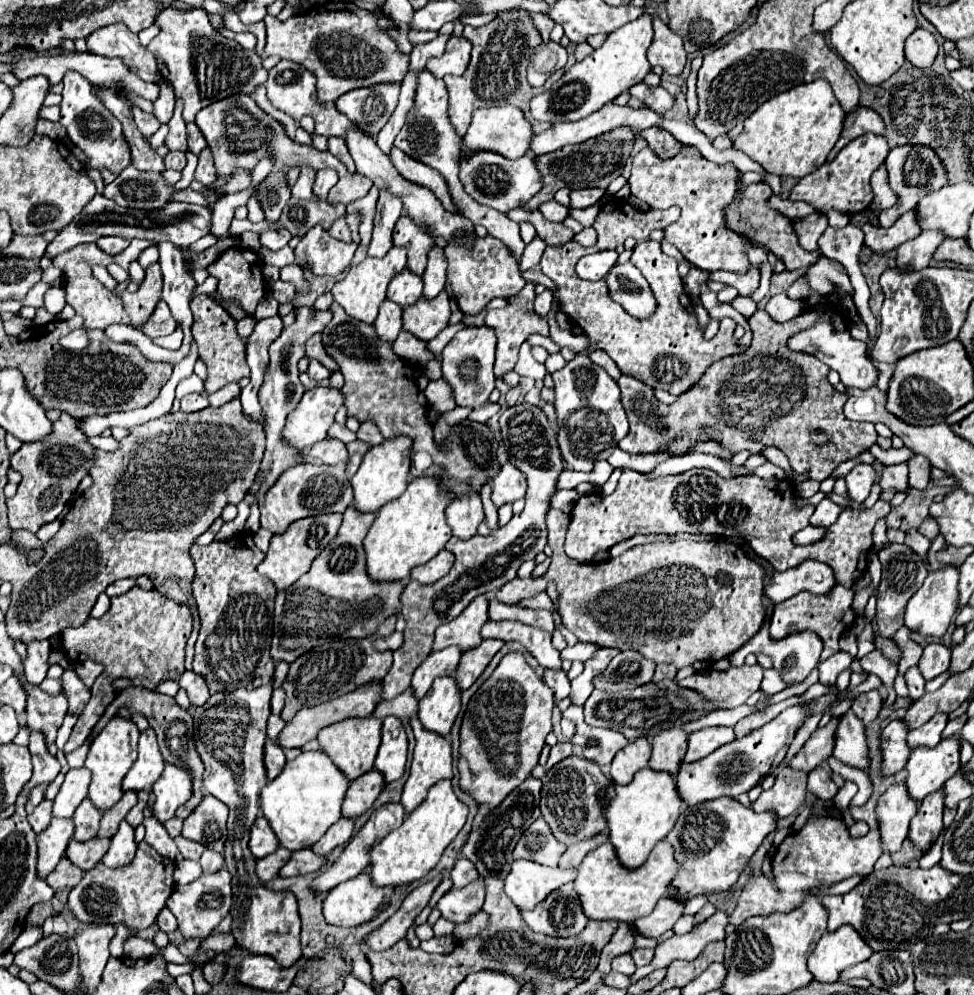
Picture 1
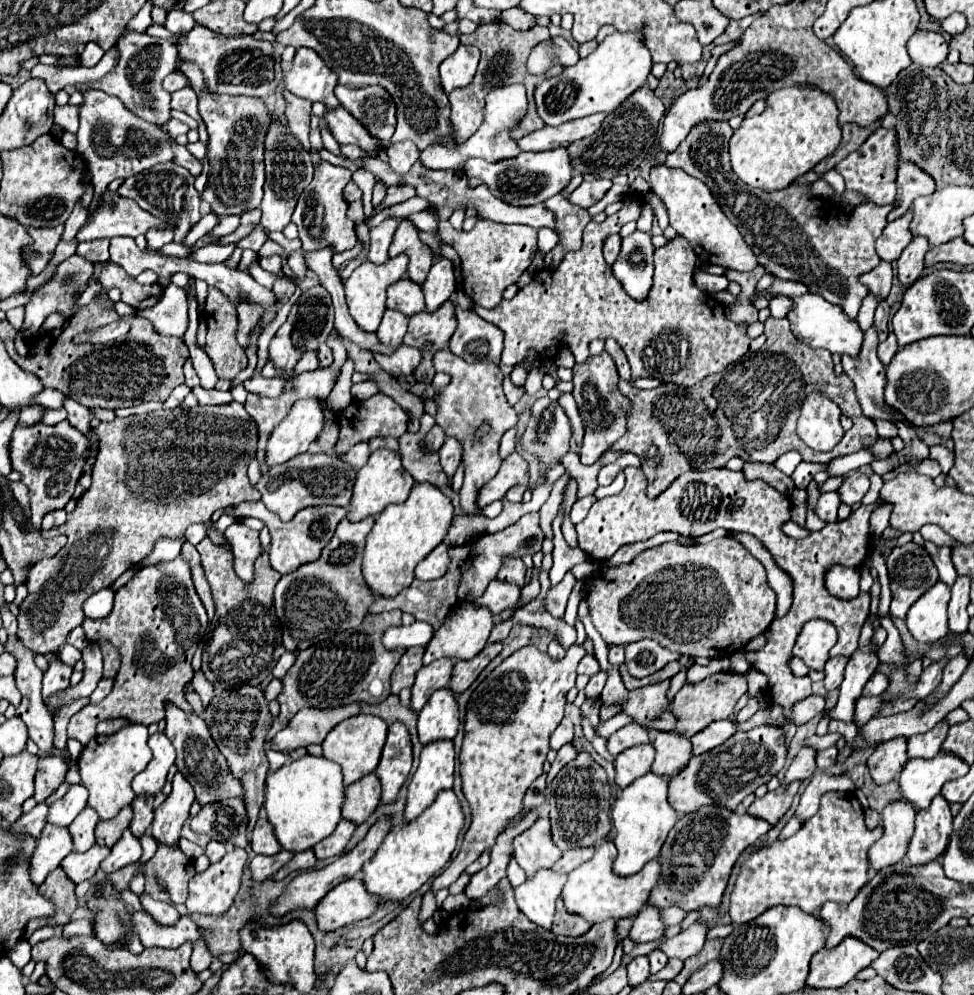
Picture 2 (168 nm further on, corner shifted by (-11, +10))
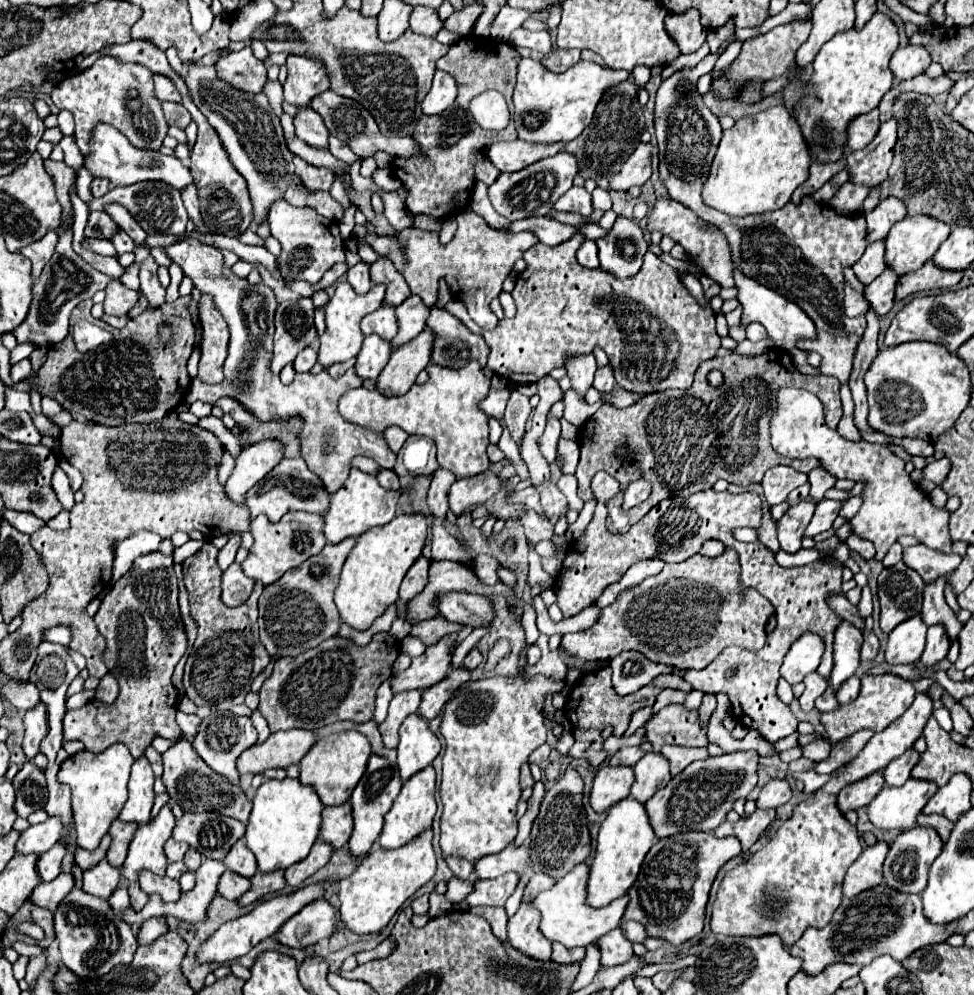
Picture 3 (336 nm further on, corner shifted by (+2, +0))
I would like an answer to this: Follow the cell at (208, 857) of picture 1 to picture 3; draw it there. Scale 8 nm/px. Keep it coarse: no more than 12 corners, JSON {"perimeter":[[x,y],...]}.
{"perimeter":[[189,848],[183,862],[189,870],[197,870],[203,856]]}

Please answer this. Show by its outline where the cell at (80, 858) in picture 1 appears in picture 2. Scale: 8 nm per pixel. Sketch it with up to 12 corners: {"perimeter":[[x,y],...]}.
{"perimeter":[[106,846],[68,854],[60,862],[68,880],[80,884],[96,874]]}

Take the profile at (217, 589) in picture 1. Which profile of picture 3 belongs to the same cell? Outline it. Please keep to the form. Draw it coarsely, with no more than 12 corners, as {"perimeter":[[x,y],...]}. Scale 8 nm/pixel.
{"perimeter":[[217,550],[183,560],[199,624],[185,692],[215,706],[271,656],[259,640],[255,582],[237,608],[221,602]]}

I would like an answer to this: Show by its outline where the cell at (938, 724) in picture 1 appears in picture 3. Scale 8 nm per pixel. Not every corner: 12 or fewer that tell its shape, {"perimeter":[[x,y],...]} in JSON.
{"perimeter":[[909,748],[885,770],[887,786],[901,786],[909,780],[911,768],[921,752]]}

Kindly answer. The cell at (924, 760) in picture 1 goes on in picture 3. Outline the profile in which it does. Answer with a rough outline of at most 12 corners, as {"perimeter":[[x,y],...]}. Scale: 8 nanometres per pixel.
{"perimeter":[[915,778],[885,786],[867,808],[881,830],[907,830],[937,790]]}

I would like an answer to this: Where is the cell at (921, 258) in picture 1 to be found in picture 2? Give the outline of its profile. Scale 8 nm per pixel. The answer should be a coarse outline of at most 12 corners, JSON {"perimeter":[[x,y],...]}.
{"perimeter":[[912,238],[896,260],[896,274],[906,288],[924,270],[928,242]]}

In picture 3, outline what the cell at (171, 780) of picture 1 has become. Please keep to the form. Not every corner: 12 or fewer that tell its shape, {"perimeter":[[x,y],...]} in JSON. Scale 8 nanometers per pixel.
{"perimeter":[[165,804],[151,824],[139,826],[121,874],[129,880],[131,906],[141,910],[149,896],[139,872],[165,874],[163,846],[175,816]]}

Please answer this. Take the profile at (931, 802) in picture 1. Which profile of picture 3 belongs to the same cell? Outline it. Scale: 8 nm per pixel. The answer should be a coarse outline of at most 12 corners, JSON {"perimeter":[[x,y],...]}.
{"perimeter":[[931,826],[903,830],[883,866],[887,884],[923,892],[943,848]]}

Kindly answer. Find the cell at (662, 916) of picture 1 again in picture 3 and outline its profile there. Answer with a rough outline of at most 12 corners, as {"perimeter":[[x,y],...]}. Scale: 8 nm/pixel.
{"perimeter":[[621,928],[601,936],[601,966],[631,960],[633,942]]}

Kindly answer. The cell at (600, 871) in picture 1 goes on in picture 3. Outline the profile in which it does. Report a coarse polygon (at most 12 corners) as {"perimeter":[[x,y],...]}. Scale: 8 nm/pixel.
{"perimeter":[[589,864],[535,898],[541,932],[587,946],[621,924],[627,896],[587,904]]}

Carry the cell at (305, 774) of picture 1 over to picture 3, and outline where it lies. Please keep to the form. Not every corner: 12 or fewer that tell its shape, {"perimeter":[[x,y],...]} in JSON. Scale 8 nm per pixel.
{"perimeter":[[295,778],[263,782],[245,844],[259,870],[307,858],[323,802]]}

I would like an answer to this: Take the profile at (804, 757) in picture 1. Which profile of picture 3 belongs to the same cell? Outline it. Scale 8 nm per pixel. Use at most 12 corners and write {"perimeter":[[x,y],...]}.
{"perimeter":[[773,778],[763,786],[757,808],[777,808],[791,798],[789,782]]}

